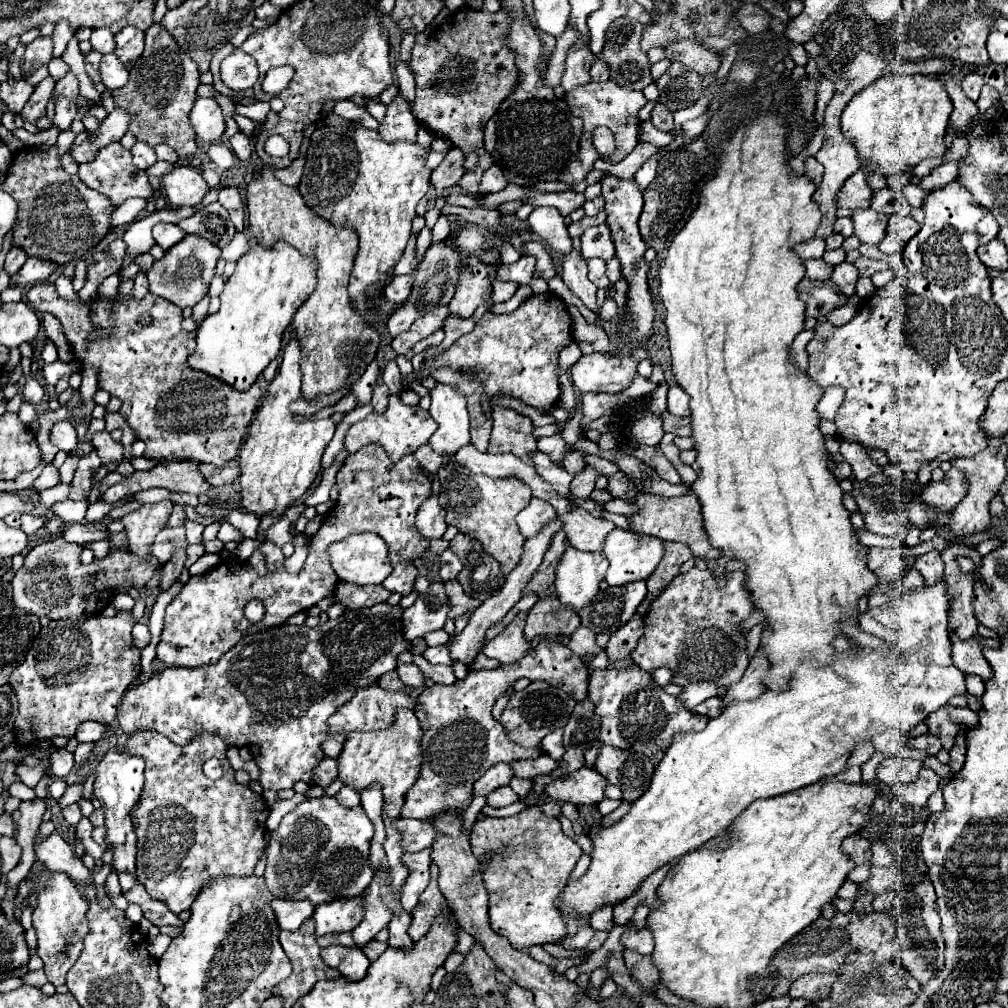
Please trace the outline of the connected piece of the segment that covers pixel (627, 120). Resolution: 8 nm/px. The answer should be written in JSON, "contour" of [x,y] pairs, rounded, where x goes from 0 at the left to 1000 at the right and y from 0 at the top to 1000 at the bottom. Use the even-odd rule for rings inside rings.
{"contour":[[[603,79],[599,83],[587,81],[587,83],[581,83],[577,87],[569,87],[567,91],[563,91],[562,93],[562,101],[563,101],[567,113],[579,119],[579,127],[577,127],[577,137],[575,137],[575,157],[571,159],[571,163],[567,163],[567,167],[563,167],[563,171],[560,171],[560,175],[556,175],[556,179],[563,181],[563,183],[569,183],[569,181],[579,179],[581,173],[587,169],[587,163],[593,157],[591,149],[587,147],[587,139],[585,139],[587,137],[587,129],[591,125],[601,125],[601,127],[605,127],[609,131],[611,149],[605,155],[607,163],[619,159],[627,151],[627,147],[633,143],[633,131],[635,131],[633,111],[641,103],[641,97],[639,97],[639,93],[635,89],[619,87],[619,85],[611,83],[609,79]]]}

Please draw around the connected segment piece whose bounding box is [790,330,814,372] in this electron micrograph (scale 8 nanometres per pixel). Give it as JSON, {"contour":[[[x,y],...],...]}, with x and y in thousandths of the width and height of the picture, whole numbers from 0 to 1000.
{"contour":[[[796,327],[796,329],[788,335],[786,345],[784,345],[784,355],[786,355],[786,359],[790,361],[790,365],[792,365],[792,367],[796,367],[796,369],[800,369],[800,367],[802,367],[800,341],[806,337],[806,333],[808,333],[808,329],[806,329],[806,327]]]}

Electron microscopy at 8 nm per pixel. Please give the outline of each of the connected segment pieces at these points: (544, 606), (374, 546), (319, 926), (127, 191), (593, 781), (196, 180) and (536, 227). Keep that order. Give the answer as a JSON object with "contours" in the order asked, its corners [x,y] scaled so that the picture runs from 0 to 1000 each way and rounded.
{"contours":[[[[536,591],[526,603],[520,631],[528,635],[540,629],[567,629],[575,621],[575,611],[565,599],[558,599],[552,591]]],[[[347,530],[325,542],[327,558],[339,577],[355,581],[379,579],[387,567],[385,544],[375,530]]],[[[357,889],[353,893],[333,893],[327,897],[317,897],[312,903],[313,931],[323,927],[347,925],[357,915]]],[[[111,141],[103,147],[99,147],[93,159],[79,163],[77,175],[89,187],[95,187],[95,188],[103,190],[111,198],[111,202],[115,202],[115,204],[119,204],[129,194],[139,194],[139,196],[145,196],[145,198],[151,194],[151,185],[147,181],[145,171],[141,171],[139,167],[133,165],[129,149],[125,149],[119,141]]],[[[577,760],[575,764],[567,768],[560,768],[556,772],[550,772],[540,786],[552,794],[552,796],[567,796],[571,800],[575,798],[593,798],[599,794],[599,782],[601,774],[597,768],[591,766],[591,762]]],[[[175,165],[161,177],[161,187],[171,206],[194,206],[208,190],[198,169],[188,165]]],[[[530,206],[524,214],[524,224],[530,232],[542,238],[552,252],[562,254],[567,250],[567,238],[563,234],[560,216],[552,206]]]]}

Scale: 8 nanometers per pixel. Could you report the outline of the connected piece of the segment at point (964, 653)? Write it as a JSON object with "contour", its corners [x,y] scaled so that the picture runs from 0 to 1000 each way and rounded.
{"contour":[[[942,627],[944,635],[944,657],[956,669],[970,669],[976,677],[980,675],[980,657],[974,651],[976,633],[970,635],[952,635],[946,627]]]}

